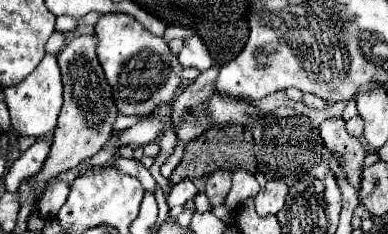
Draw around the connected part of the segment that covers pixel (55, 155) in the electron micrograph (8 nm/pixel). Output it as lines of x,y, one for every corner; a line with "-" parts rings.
84,34
72,40
60,54
58,54
58,66
62,70
62,82
64,82
64,106
58,116
58,126
52,136
52,148
50,154
42,166
42,170
28,178
32,184
32,192
36,198
40,198
52,178
56,178
60,172
66,172
74,166
78,166
82,160
94,156
106,140
112,136
112,124
118,116
110,86
106,82
104,70
96,58
96,46
98,40
94,34

